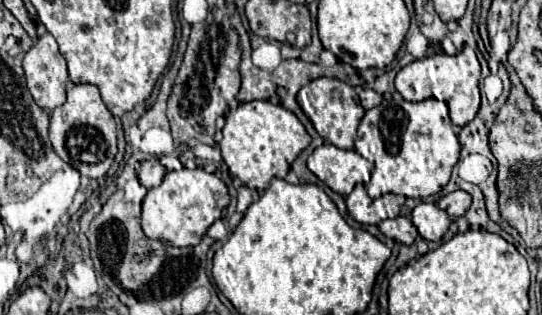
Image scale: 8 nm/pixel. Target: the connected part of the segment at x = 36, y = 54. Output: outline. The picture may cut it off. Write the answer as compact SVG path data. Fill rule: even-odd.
M51 34L39 36L37 44L25 54L23 70L27 78L27 88L45 112L53 112L67 100L67 64L61 56L57 42Z

